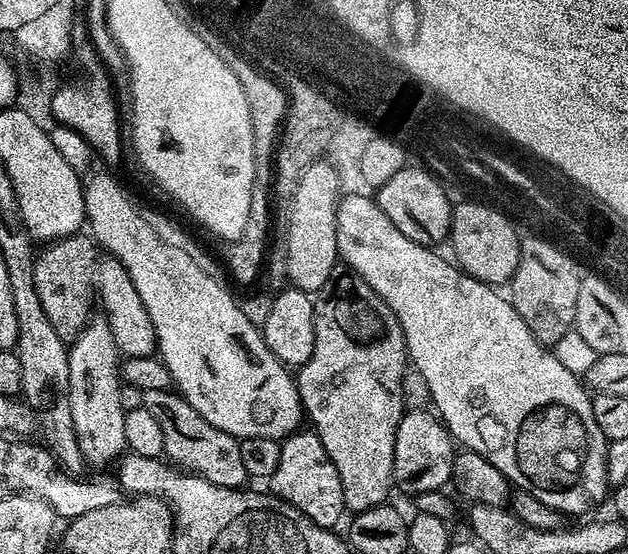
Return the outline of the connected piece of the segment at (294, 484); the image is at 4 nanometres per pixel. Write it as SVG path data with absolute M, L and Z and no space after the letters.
M310 428L299 429L282 442L280 464L269 478L268 486L277 497L296 508L308 521L317 526L337 527L337 522L346 510L344 488L340 488L340 472L336 472L332 456L324 452L324 444Z

